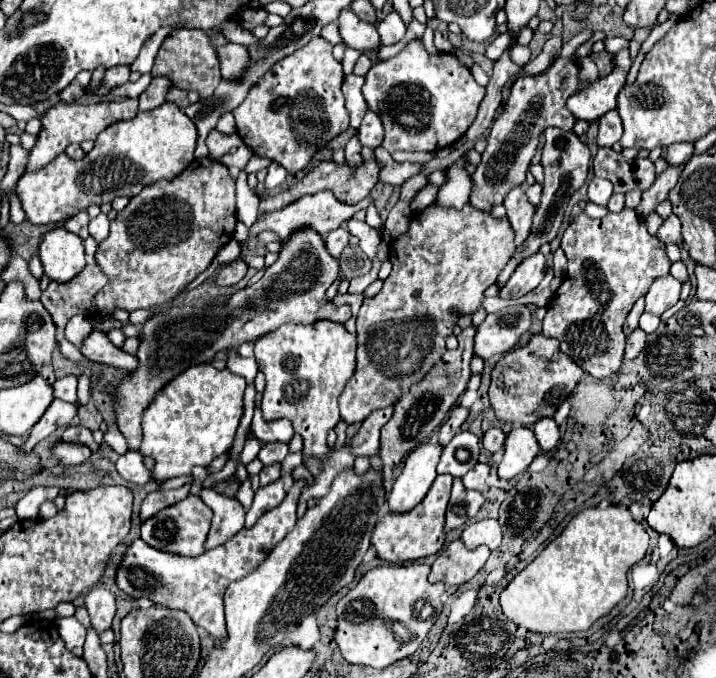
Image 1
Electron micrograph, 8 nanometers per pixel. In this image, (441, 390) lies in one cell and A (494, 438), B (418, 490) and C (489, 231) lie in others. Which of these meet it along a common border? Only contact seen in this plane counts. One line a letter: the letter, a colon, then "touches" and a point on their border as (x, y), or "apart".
A: apart
B: touches (412, 449)
C: touches (422, 378)

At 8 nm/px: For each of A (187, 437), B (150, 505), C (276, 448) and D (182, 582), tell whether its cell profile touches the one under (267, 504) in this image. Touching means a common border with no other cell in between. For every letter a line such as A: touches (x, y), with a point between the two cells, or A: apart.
A: apart
B: apart
C: apart
D: touches (265, 513)

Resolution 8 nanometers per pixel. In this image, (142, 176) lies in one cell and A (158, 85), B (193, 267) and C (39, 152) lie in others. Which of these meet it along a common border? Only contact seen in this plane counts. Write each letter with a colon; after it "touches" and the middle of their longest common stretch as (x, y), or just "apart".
A: touches (153, 107)
B: touches (163, 178)
C: touches (114, 122)

